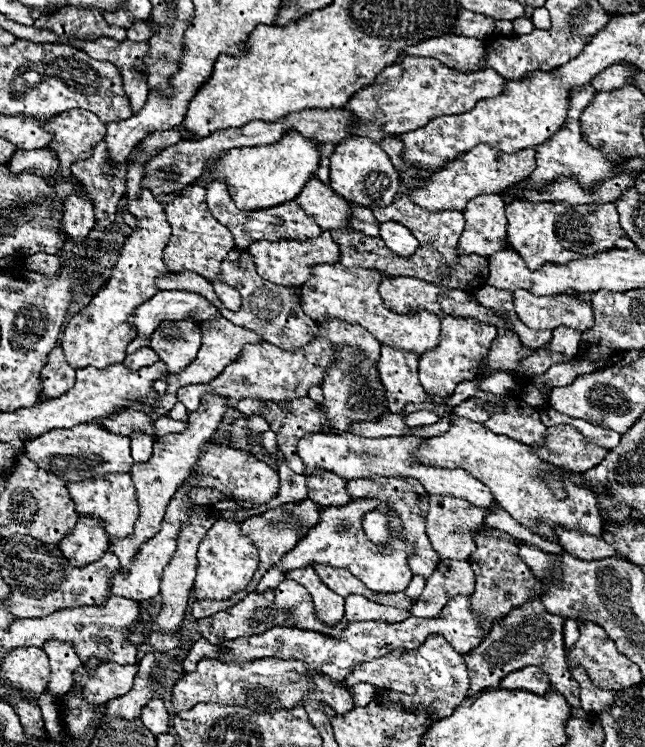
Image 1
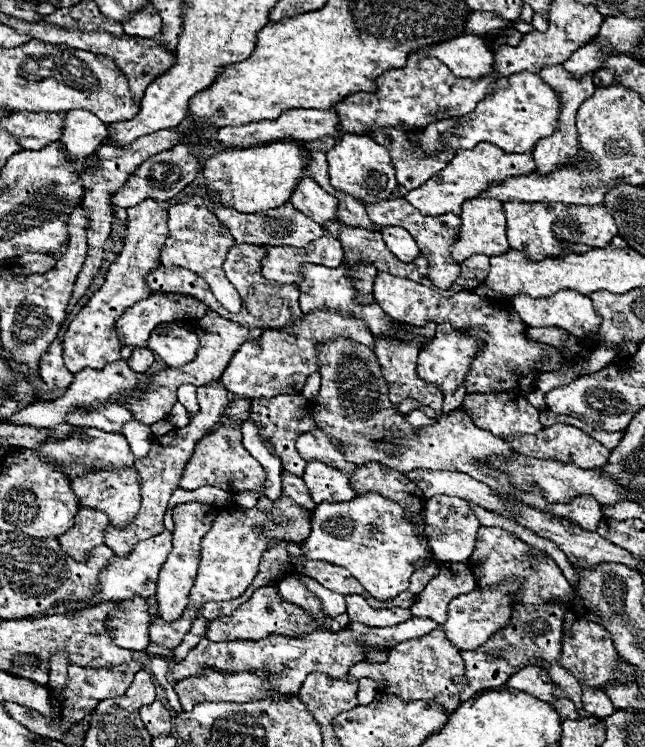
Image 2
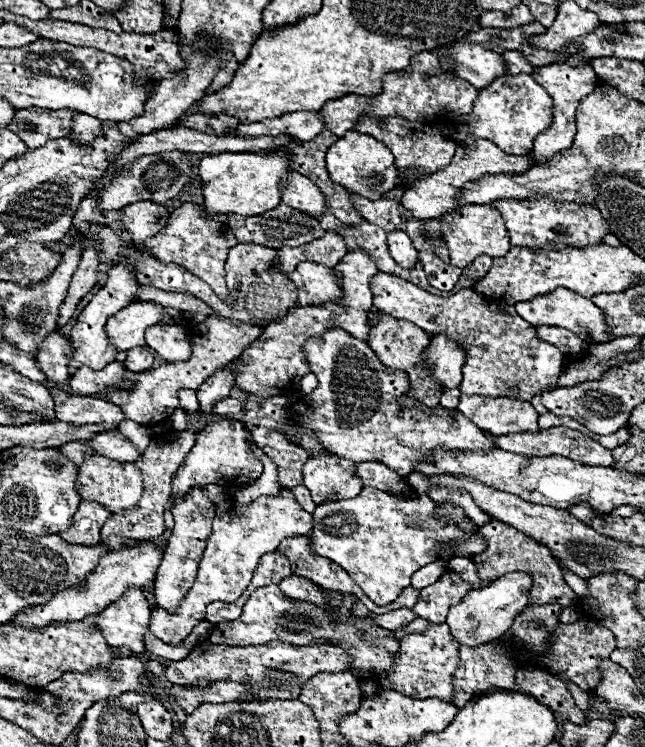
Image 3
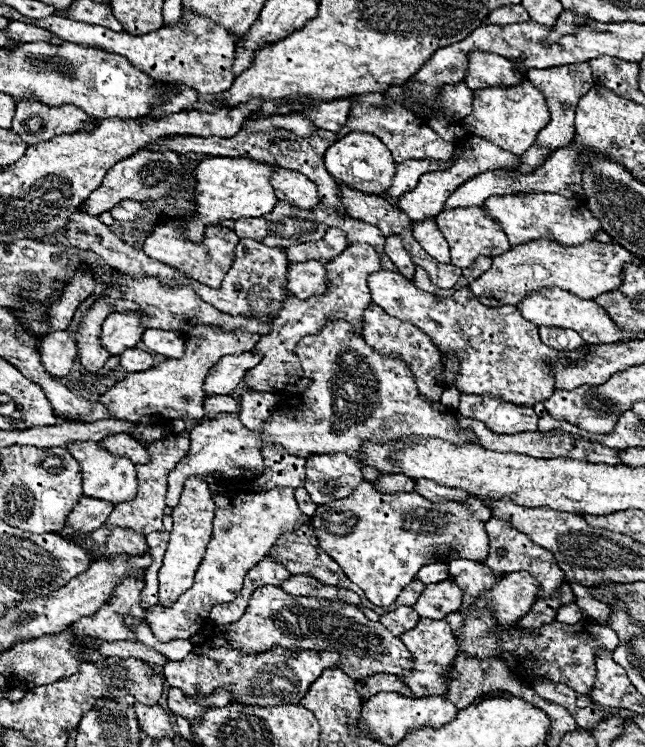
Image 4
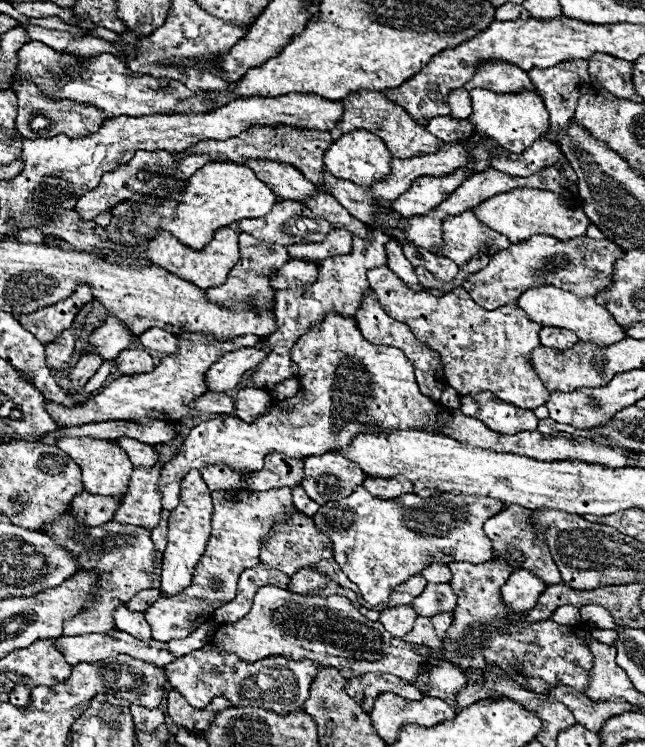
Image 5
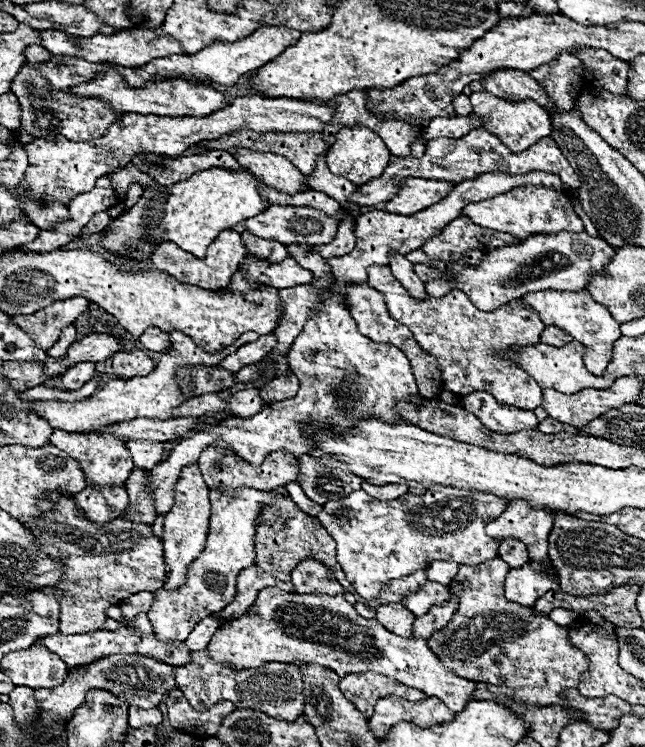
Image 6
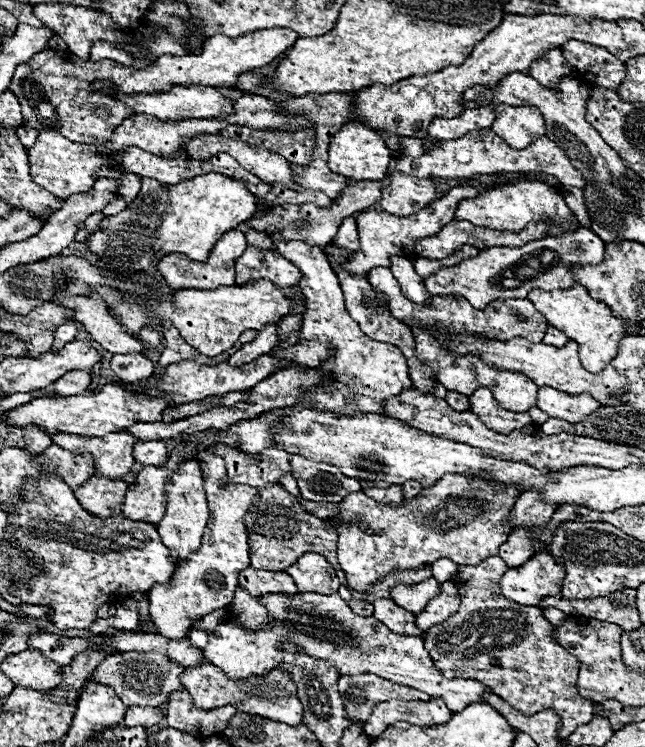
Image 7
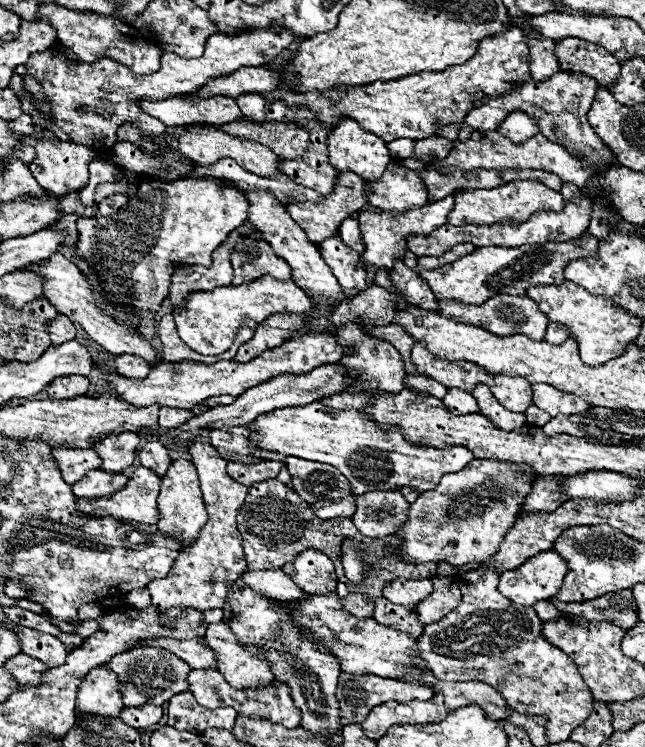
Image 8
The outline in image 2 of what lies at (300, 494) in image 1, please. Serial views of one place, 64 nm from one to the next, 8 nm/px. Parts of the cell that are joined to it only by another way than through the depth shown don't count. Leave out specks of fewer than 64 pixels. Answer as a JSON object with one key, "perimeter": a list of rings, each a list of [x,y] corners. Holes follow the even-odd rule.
{"perimeter":[[[282,472],[282,498],[290,498],[302,508],[314,510],[316,504],[310,500],[310,492],[300,476],[290,476],[290,472]]]}

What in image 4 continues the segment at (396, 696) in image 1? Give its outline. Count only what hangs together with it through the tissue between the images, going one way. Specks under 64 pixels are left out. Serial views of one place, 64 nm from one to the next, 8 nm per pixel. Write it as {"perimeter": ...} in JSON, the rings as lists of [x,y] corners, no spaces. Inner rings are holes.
{"perimeter":[[[420,620],[416,624],[416,628],[402,634],[400,640],[412,654],[412,664],[414,664],[414,668],[406,676],[400,676],[402,684],[406,684],[418,698],[440,696],[440,694],[446,696],[448,694],[446,672],[452,668],[454,658],[458,656],[458,644],[456,644],[456,638],[454,638],[448,622],[446,620]]]}

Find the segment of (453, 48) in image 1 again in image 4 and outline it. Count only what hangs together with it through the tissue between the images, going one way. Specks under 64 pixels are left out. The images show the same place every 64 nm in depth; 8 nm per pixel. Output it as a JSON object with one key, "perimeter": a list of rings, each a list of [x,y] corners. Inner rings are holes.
{"perimeter":[[[470,52],[466,68],[466,85],[471,90],[490,88],[494,84],[514,86],[524,78],[524,74],[514,70],[514,64],[508,58],[490,52]]]}

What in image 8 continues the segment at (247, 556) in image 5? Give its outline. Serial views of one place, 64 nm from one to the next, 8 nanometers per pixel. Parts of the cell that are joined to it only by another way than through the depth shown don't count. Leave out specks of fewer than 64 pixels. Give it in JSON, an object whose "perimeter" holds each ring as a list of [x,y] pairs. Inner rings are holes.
{"perimeter":[[[194,438],[188,448],[192,454],[192,462],[198,470],[198,478],[200,478],[210,520],[200,530],[194,546],[180,550],[174,562],[174,568],[170,570],[170,576],[162,580],[152,580],[148,584],[150,594],[152,594],[152,606],[158,608],[158,614],[162,616],[162,620],[168,620],[166,612],[170,608],[198,608],[200,612],[222,608],[222,604],[226,604],[226,596],[234,580],[242,572],[246,572],[246,558],[244,558],[242,536],[238,532],[236,516],[250,488],[230,480],[230,476],[226,474],[226,460],[222,460],[216,448],[208,444],[206,440]]]}

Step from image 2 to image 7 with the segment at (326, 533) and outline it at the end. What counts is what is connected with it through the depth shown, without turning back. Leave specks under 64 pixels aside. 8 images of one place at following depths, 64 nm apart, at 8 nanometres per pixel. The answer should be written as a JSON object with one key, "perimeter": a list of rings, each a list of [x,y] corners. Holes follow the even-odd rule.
{"perimeter":[[[444,476],[434,488],[424,488],[416,498],[404,500],[398,506],[378,504],[376,500],[368,498],[364,492],[352,492],[338,504],[338,514],[328,518],[338,532],[338,562],[346,574],[348,586],[360,594],[366,594],[374,584],[388,574],[398,570],[414,570],[422,564],[432,564],[440,558],[450,558],[456,564],[480,564],[482,560],[494,556],[504,544],[510,528],[506,524],[506,516],[510,514],[516,498],[516,488],[502,488],[498,484],[484,484],[480,480],[466,480],[466,476]],[[360,524],[368,528],[362,530]]]}

